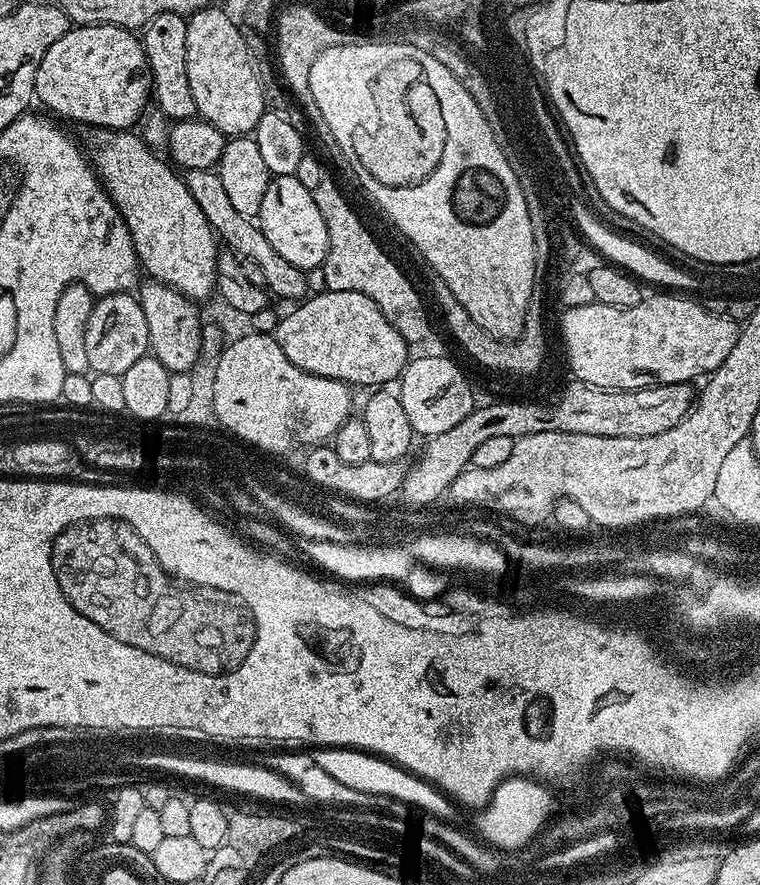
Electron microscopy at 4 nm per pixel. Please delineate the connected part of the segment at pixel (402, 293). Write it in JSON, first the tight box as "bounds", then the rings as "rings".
{"bounds":[312,178,428,346],"rings":[[[325,178],[314,186],[312,191],[314,203],[322,214],[322,222],[326,222],[328,235],[328,253],[322,265],[324,272],[323,287],[330,292],[357,292],[366,294],[378,310],[402,334],[409,345],[416,346],[419,340],[428,336],[428,312],[424,309],[424,300],[412,280],[388,257],[388,252],[376,241],[376,236],[364,225],[364,220],[352,209],[344,192],[332,181]]]}

